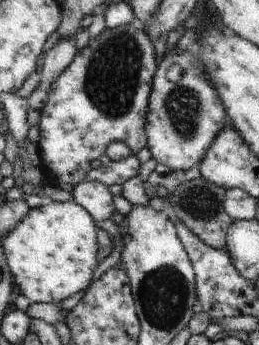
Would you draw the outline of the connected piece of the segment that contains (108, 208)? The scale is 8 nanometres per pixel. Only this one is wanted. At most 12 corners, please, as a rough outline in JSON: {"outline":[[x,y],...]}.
{"outline":[[81,182],[73,187],[74,201],[97,222],[115,212],[108,186]]}

